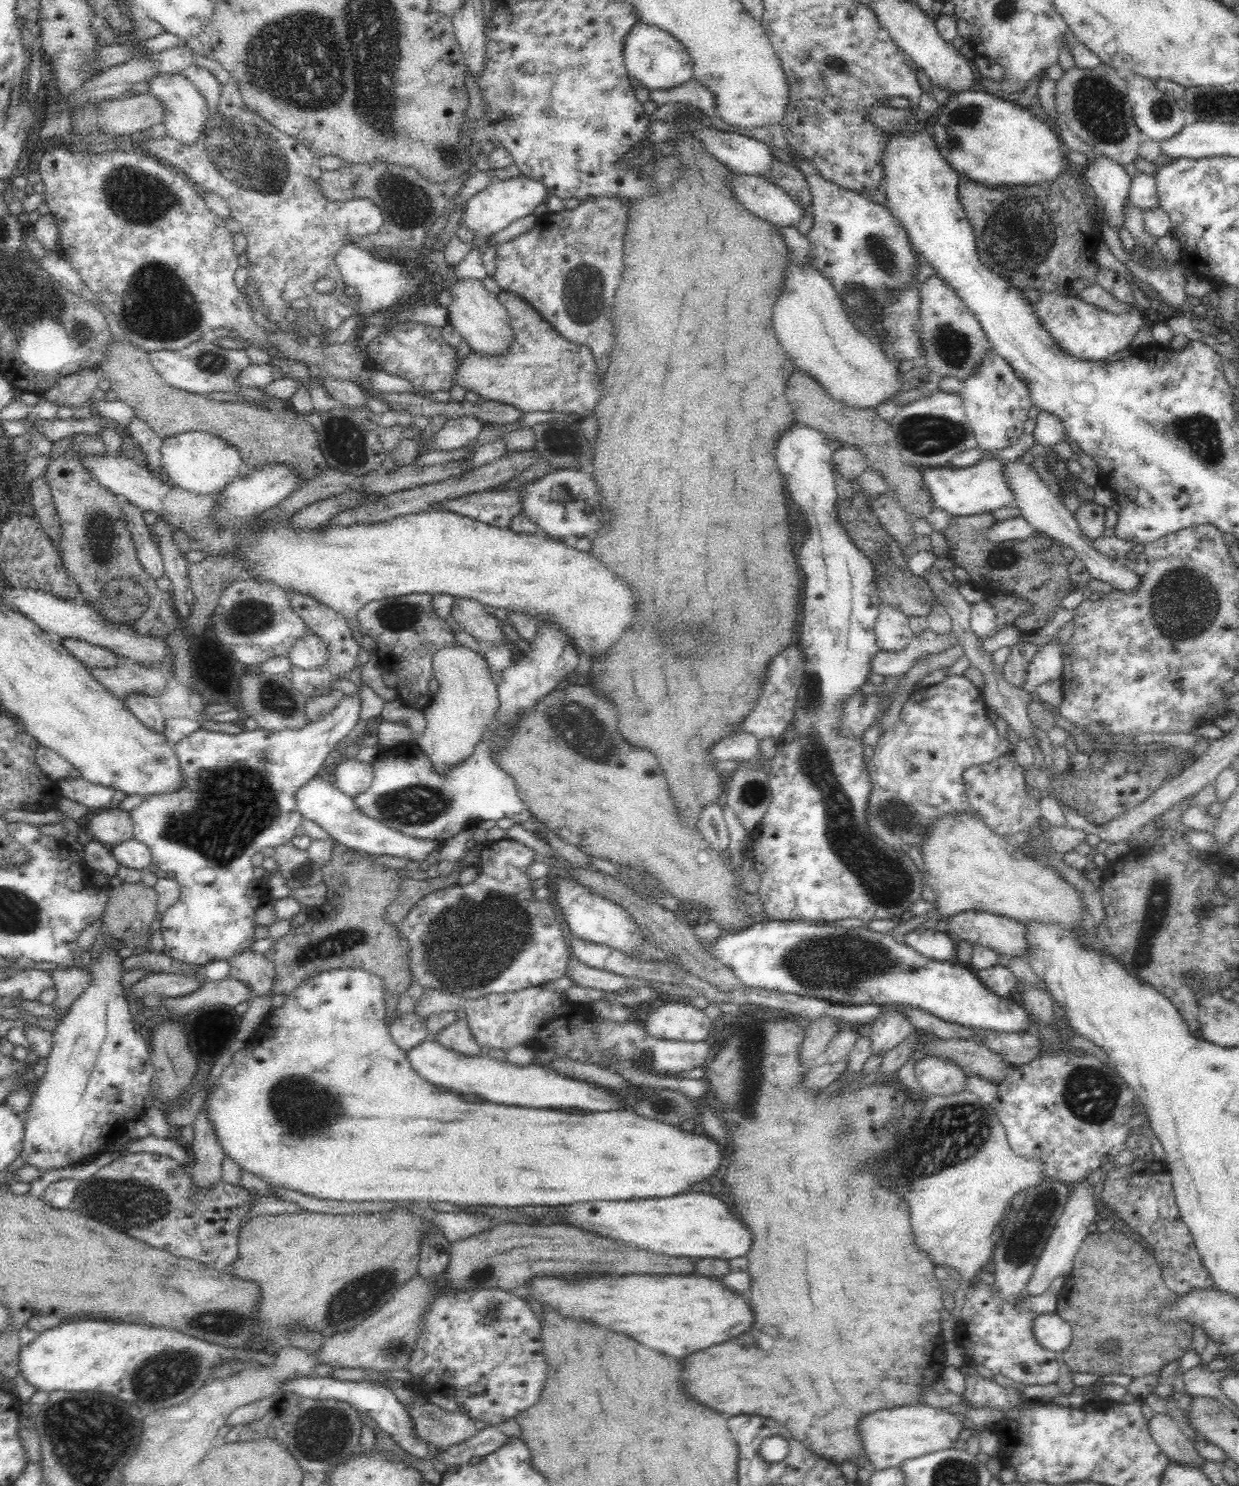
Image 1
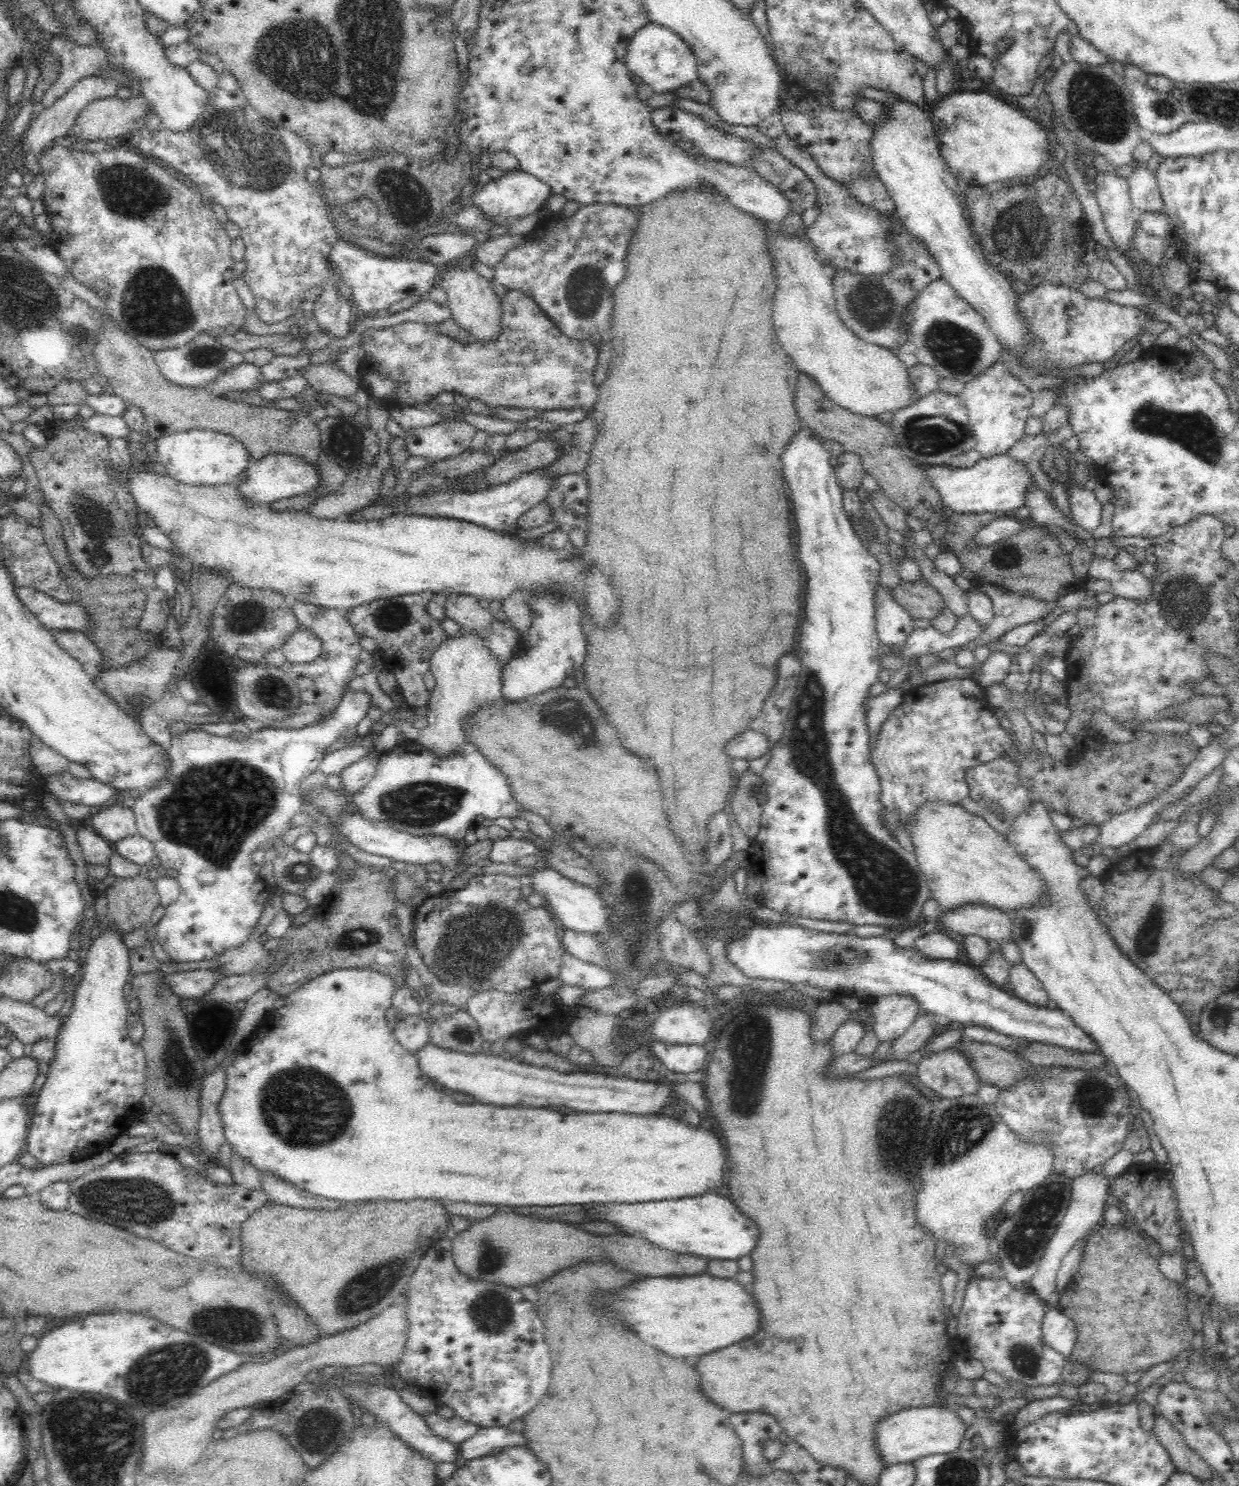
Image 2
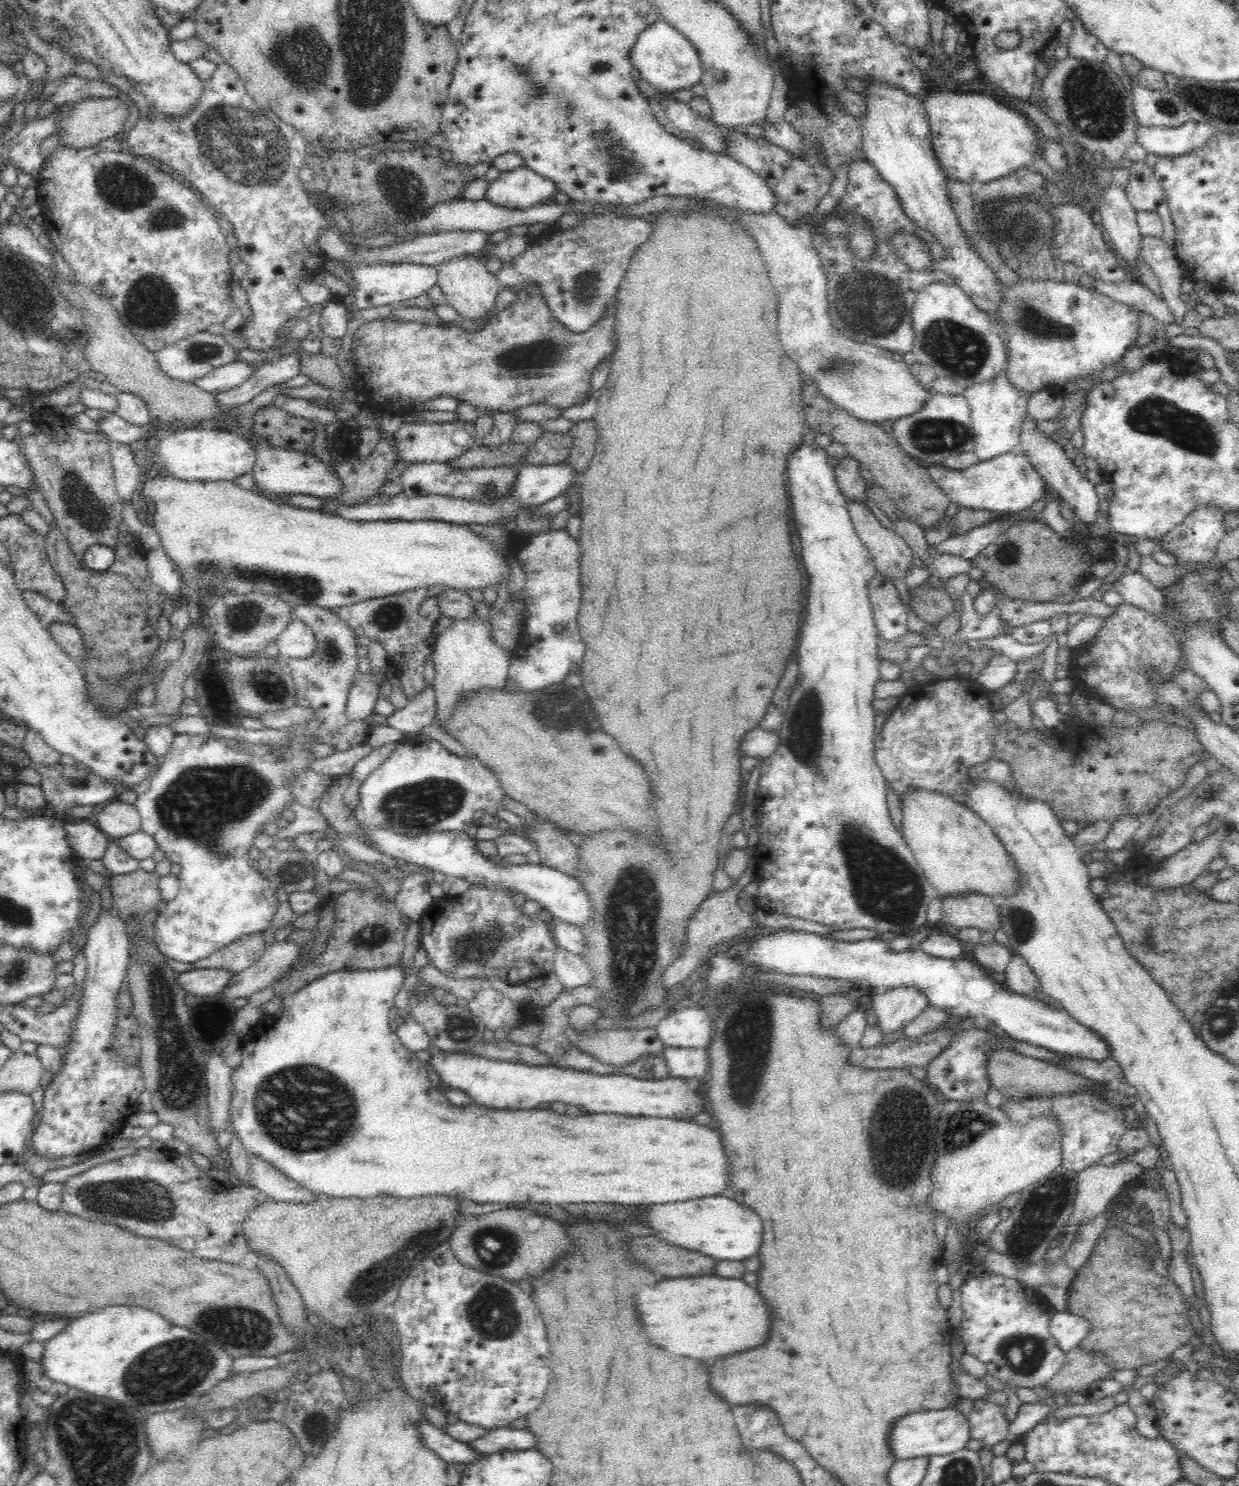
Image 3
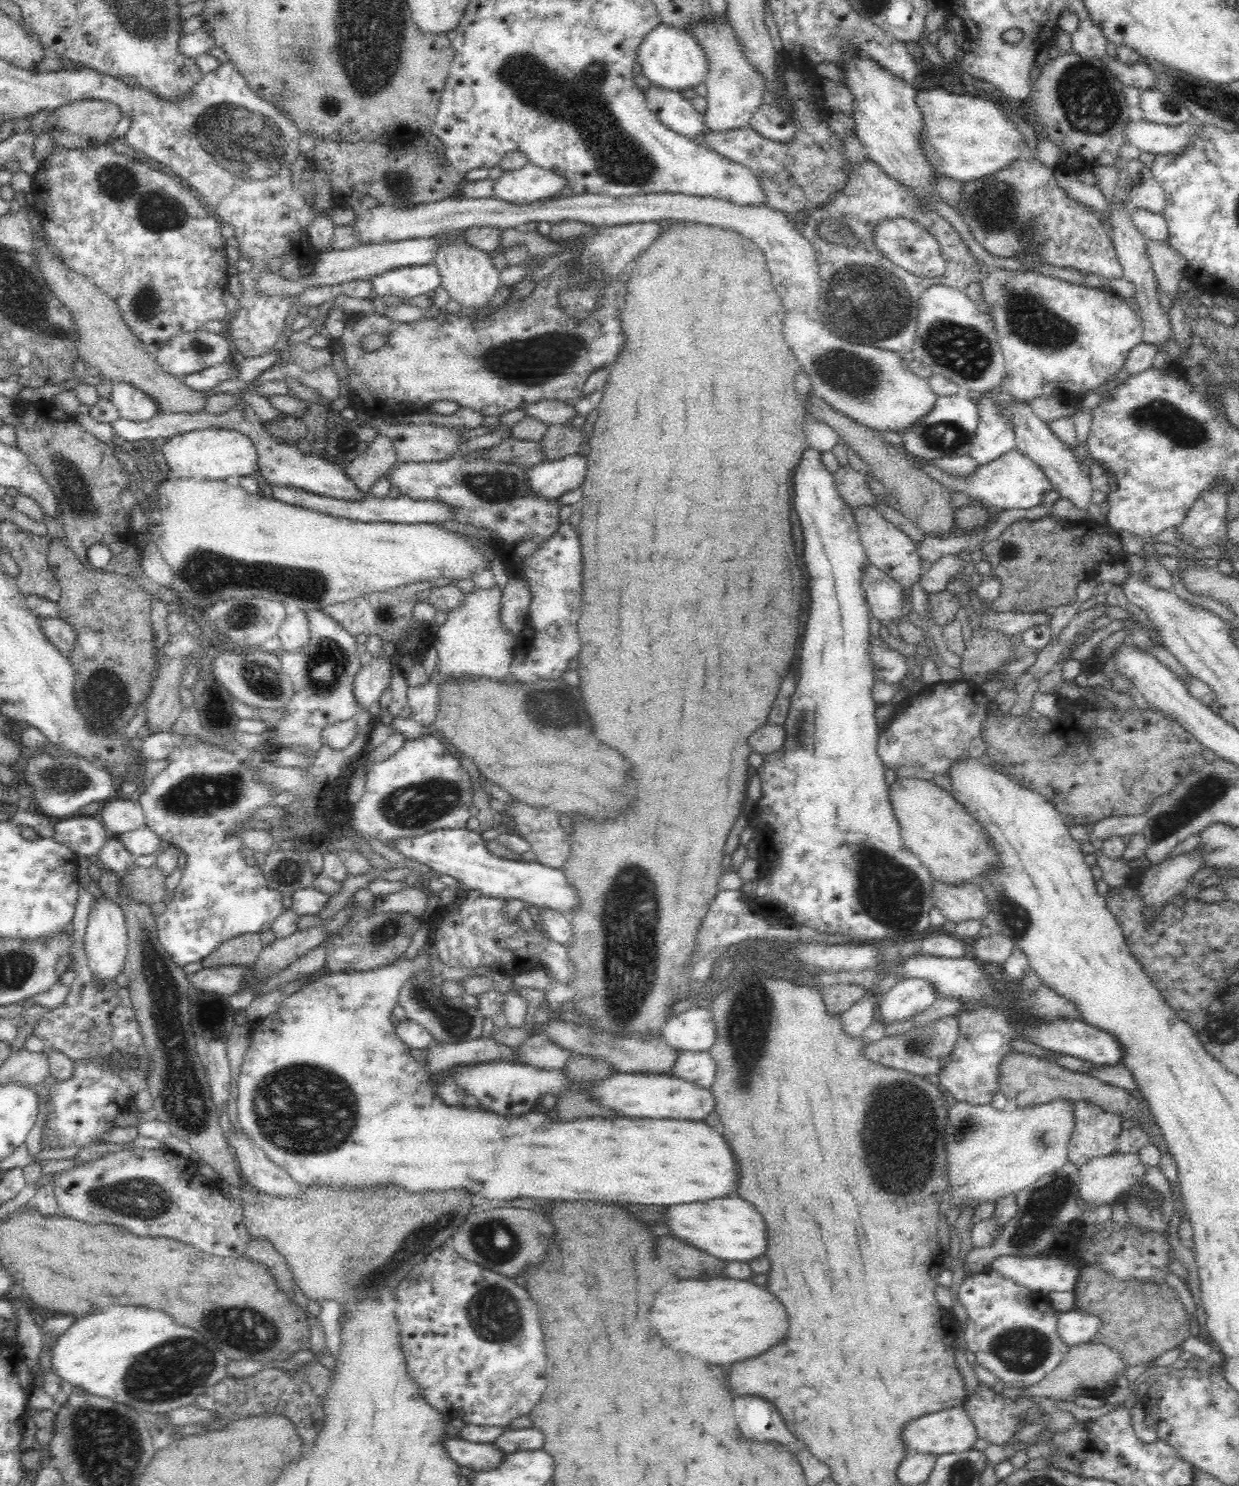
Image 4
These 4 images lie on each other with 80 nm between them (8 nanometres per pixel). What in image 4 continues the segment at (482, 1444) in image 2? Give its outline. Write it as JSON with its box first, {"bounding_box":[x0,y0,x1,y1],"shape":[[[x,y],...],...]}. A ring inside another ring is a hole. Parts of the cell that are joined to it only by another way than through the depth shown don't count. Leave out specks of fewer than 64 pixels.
{"bounding_box":[490,1427,544,1454],"shape":[[[504,1427],[502,1434],[490,1443],[492,1447],[496,1447],[504,1454],[514,1453],[517,1451],[534,1451],[542,1449],[542,1442],[544,1442],[544,1433],[538,1431],[536,1427],[525,1429],[510,1429]]]}

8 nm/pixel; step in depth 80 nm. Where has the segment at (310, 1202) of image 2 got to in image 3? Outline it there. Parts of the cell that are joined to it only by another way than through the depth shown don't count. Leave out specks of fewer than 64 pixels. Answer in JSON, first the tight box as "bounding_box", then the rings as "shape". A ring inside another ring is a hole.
{"bounding_box":[248,1155,318,1204],"shape":[[[258,1155],[248,1157],[252,1185],[264,1192],[268,1199],[288,1204],[310,1204],[318,1200],[318,1195],[306,1190]]]}

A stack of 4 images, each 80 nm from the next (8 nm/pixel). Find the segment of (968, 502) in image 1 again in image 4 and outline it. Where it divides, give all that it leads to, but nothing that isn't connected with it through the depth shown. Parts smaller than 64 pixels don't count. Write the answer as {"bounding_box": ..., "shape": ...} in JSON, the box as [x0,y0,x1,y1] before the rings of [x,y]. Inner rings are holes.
{"bounding_box":[917,449,1051,510],"shape":[[[1010,449],[1010,452],[998,456],[996,460],[988,464],[980,464],[976,470],[972,470],[966,476],[954,476],[942,468],[928,461],[917,461],[920,468],[934,481],[938,481],[949,493],[964,493],[971,501],[981,506],[996,507],[1000,510],[1026,509],[1040,505],[1042,498],[1051,489],[1051,484],[1042,469],[1024,456],[1018,449]]]}

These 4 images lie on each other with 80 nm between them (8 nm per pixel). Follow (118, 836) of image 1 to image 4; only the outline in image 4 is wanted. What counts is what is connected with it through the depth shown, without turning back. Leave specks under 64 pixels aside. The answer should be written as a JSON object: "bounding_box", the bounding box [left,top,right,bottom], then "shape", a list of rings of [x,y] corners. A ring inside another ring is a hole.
{"bounding_box":[100,799,145,838],"shape":[[[117,799],[101,804],[100,816],[101,823],[113,838],[145,826],[140,803],[131,799]]]}

